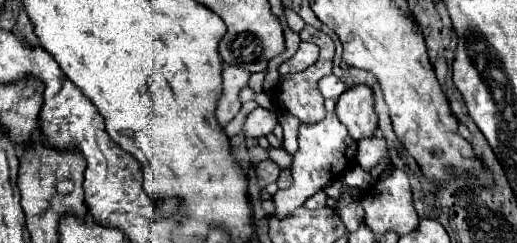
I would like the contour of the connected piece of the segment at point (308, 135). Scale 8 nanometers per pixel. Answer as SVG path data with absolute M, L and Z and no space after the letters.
M334 112L326 114L322 122L316 124L300 124L298 128L298 152L294 154L294 164L292 164L292 186L288 190L278 190L274 194L274 206L276 206L276 216L278 214L290 214L298 206L302 206L310 196L314 196L318 190L326 186L326 176L332 174L332 168L342 168L342 160L354 158L356 156L356 140L350 138L346 126L338 120Z

